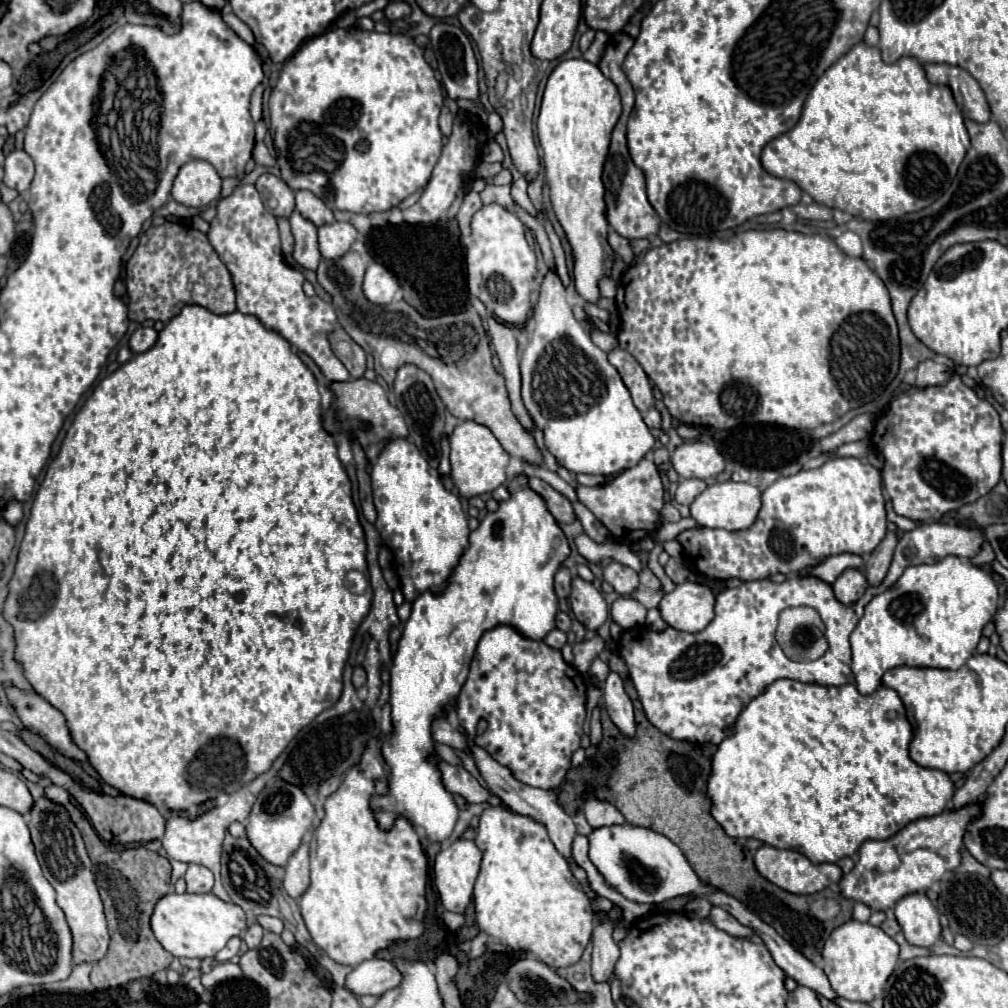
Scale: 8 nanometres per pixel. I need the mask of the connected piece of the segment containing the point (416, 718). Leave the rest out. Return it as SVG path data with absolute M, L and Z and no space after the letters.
M516 474L508 482L508 492L510 498L498 502L498 510L488 512L484 520L480 520L480 526L470 532L470 548L458 560L458 566L452 570L452 576L446 580L446 588L440 594L426 590L412 602L412 614L404 626L402 638L398 642L398 652L390 668L390 676L392 676L390 704L392 704L394 732L390 734L388 742L382 746L384 758L392 768L388 780L390 792L388 796L372 798L372 808L382 828L390 828L394 818L398 814L404 814L414 826L422 826L426 830L428 840L432 842L442 842L452 834L458 818L454 796L444 790L440 772L426 762L426 754L432 752L430 720L434 716L442 716L444 710L452 708L454 696L458 696L468 676L468 666L474 656L476 644L486 630L498 624L510 624L520 634L532 640L542 640L554 628L554 618L558 612L554 574L558 572L558 566L562 566L562 562L570 556L568 538L558 526L552 512L548 510L544 498L530 488L526 474Z

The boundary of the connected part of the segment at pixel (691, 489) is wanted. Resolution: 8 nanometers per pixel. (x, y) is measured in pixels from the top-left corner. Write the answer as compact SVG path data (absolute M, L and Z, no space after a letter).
M680 480L678 482L678 490L676 490L676 502L678 504L686 504L690 506L694 502L694 498L698 498L698 494L702 494L702 490L706 490L706 482L704 480Z

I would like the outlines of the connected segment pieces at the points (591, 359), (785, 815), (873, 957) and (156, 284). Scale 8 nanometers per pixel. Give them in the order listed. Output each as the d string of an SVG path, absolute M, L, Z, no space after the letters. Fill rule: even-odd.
M548 268L542 286L540 298L534 308L534 332L530 346L520 358L522 370L522 400L528 408L532 420L544 432L546 448L556 456L558 464L566 470L578 474L602 474L614 476L622 470L634 468L646 452L654 448L654 436L644 424L640 410L634 406L630 390L622 382L618 370L608 362L606 352L602 352L588 336L584 326L574 318L572 308L566 300L566 288L554 268Z
M776 680L774 684L766 688L764 694L754 698L744 708L744 712L740 714L736 722L736 734L722 740L718 746L718 752L712 758L712 776L708 778L708 796L712 800L712 816L732 838L756 838L774 848L796 850L808 856L810 862L814 864L838 862L840 858L854 856L864 844L864 840L886 840L918 818L936 816L948 806L950 798L954 796L954 782L950 780L946 772L922 768L910 758L912 738L914 738L914 728L908 722L906 712L902 712L902 700L898 692L888 686L880 686L870 696L862 696L854 684L820 686L820 684L802 684L796 680Z
M848 920L834 928L822 950L822 970L828 976L834 992L846 1000L870 1002L884 990L886 980L898 964L898 944L880 928L870 922Z
M166 222L148 228L126 268L130 270L126 272L126 288L130 298L128 318L132 322L170 322L188 304L198 304L214 314L236 312L236 290L226 264L218 258L206 234L192 226Z

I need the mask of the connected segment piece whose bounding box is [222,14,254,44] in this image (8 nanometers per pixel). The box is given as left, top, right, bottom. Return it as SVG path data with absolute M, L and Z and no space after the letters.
M234 14L222 16L222 18L224 18L224 22L226 22L246 44L254 44L254 34L252 34L252 30L250 30L242 20L238 20Z

